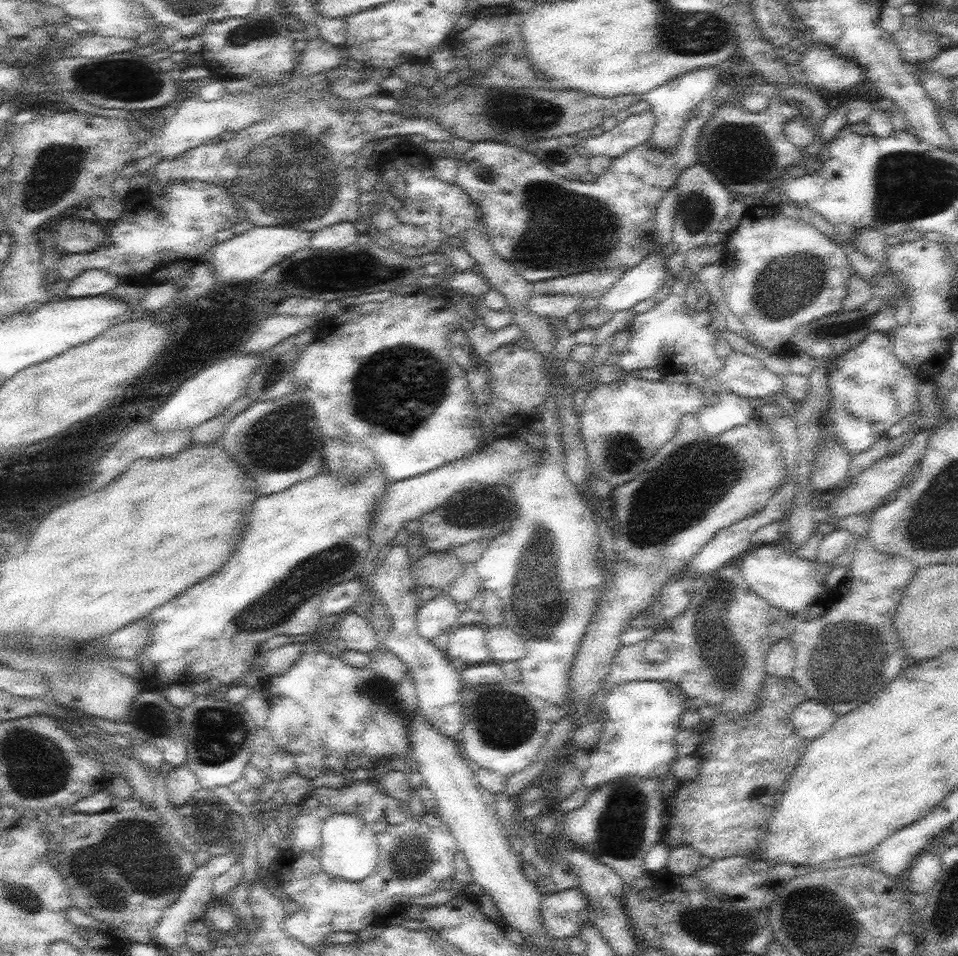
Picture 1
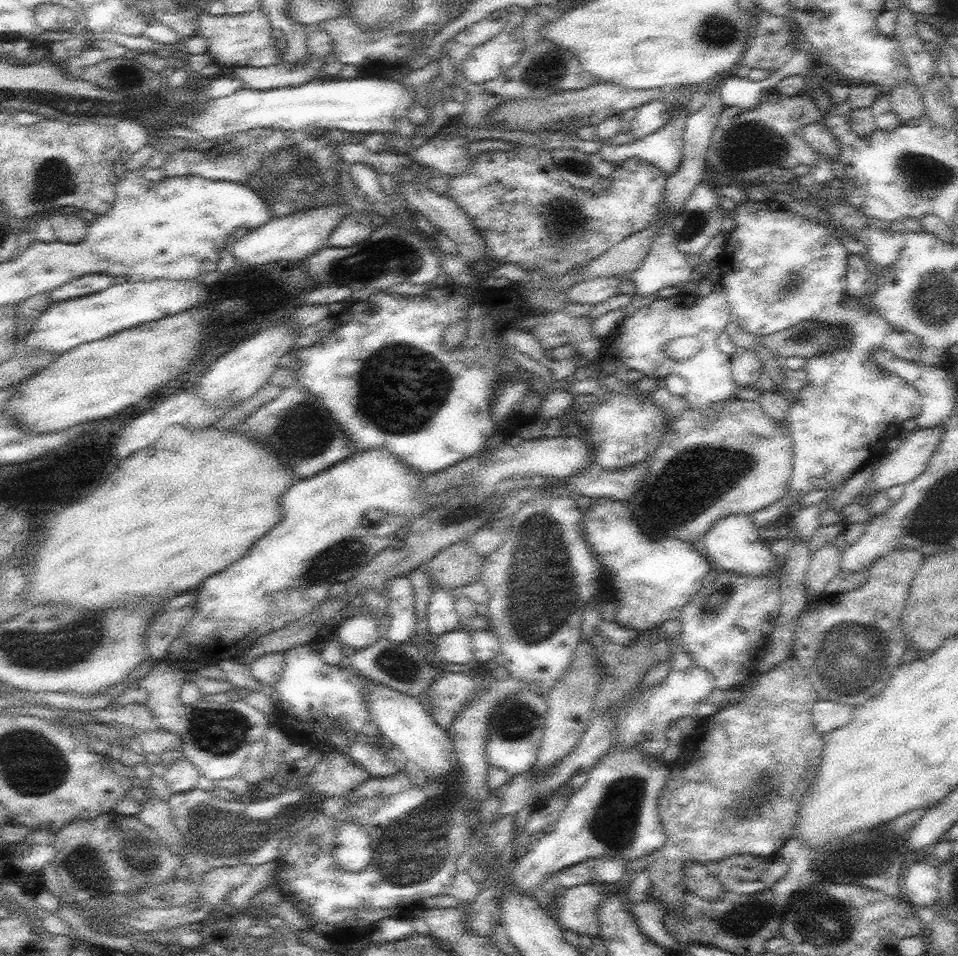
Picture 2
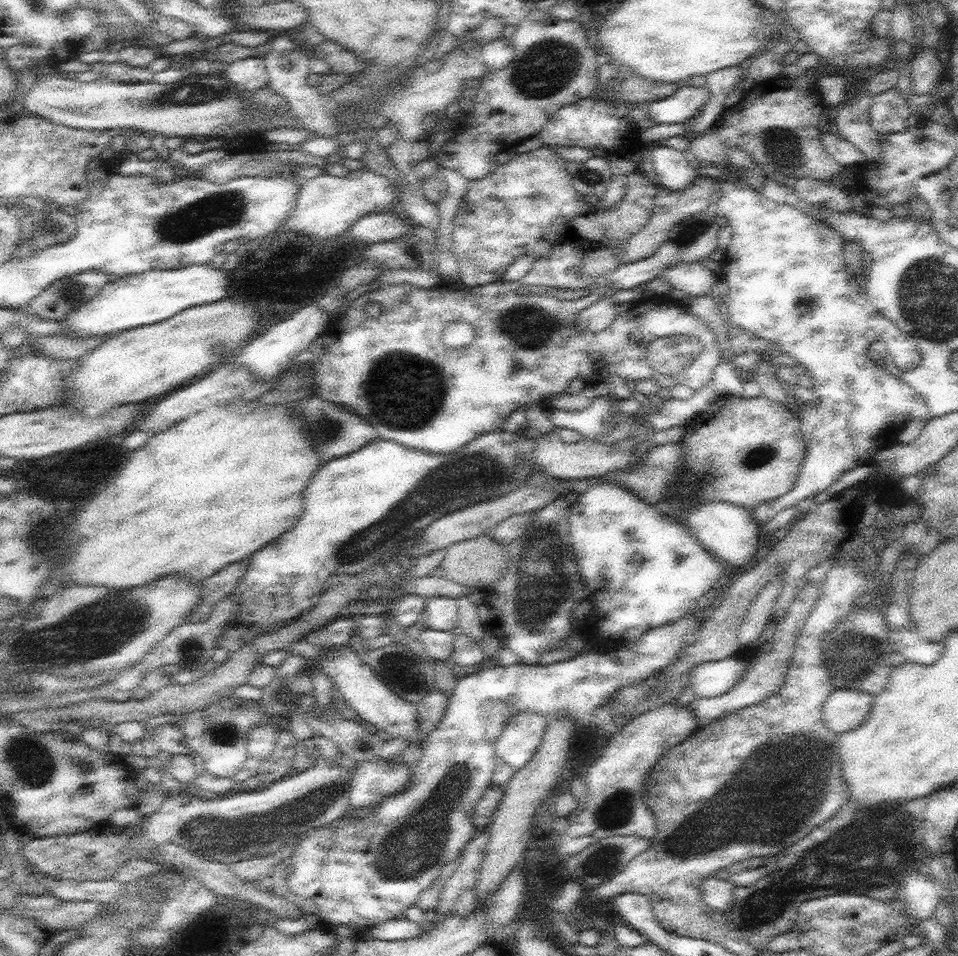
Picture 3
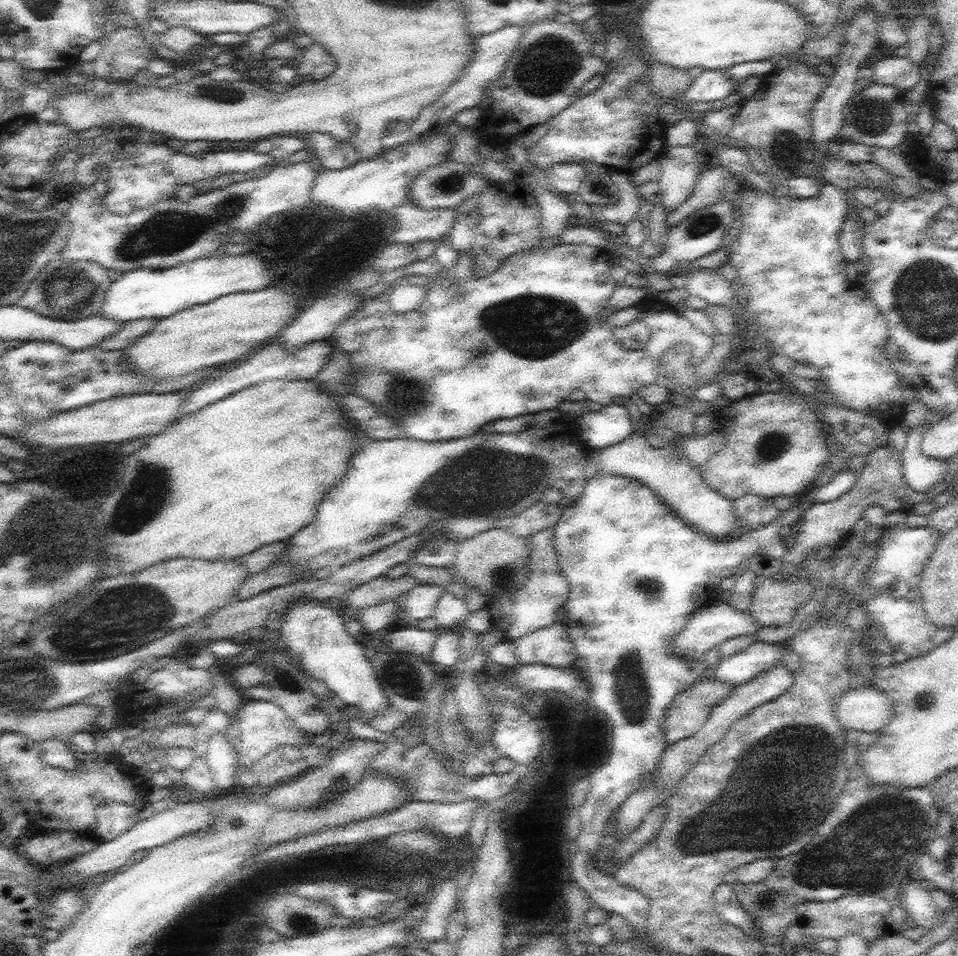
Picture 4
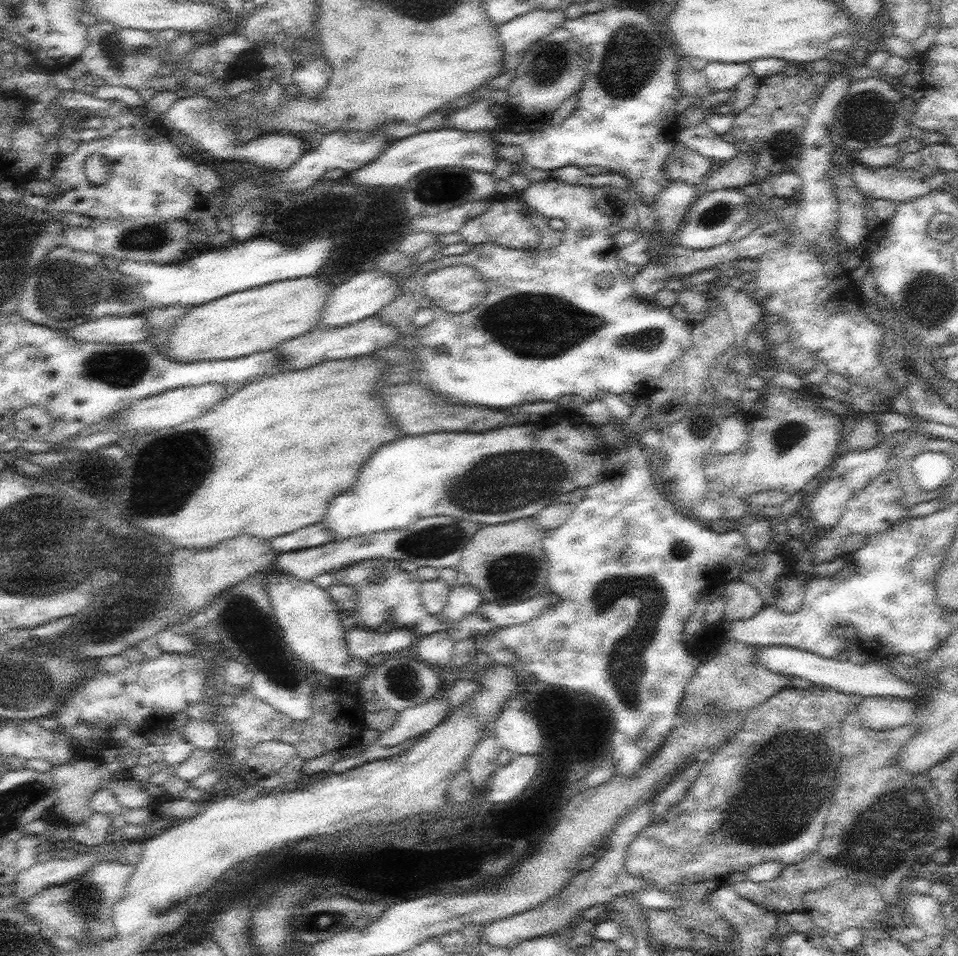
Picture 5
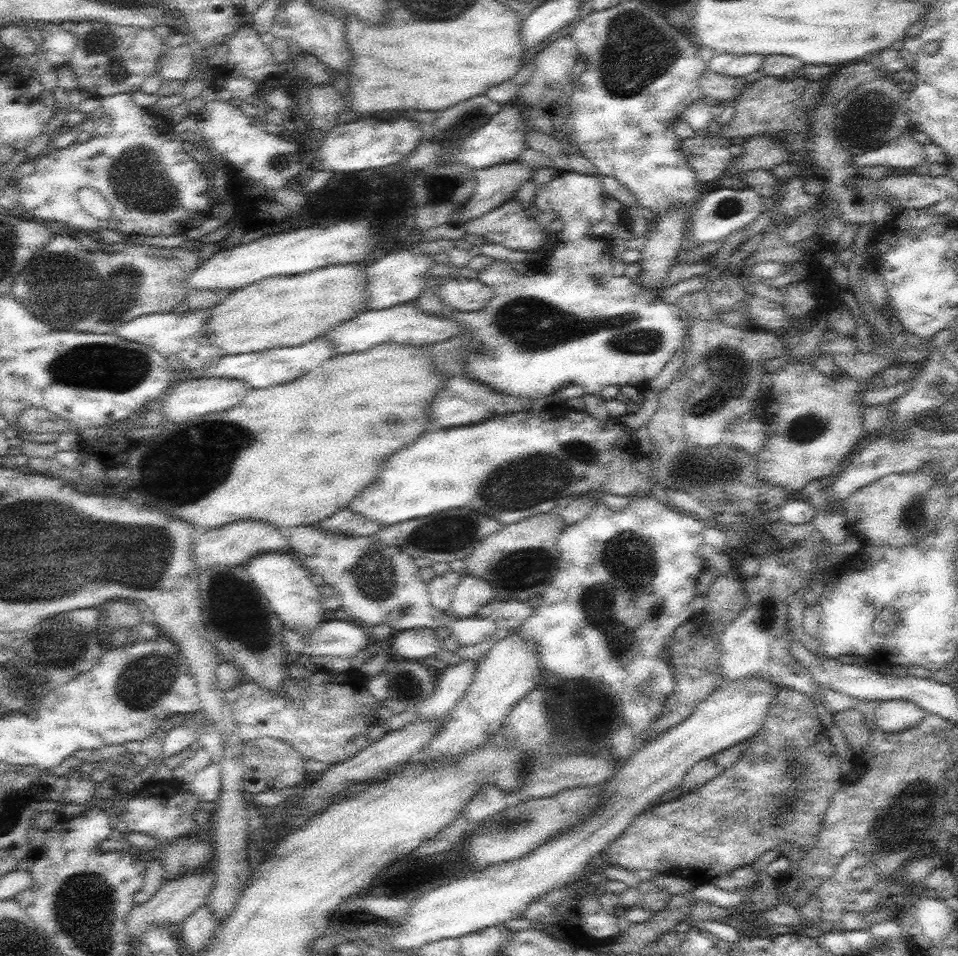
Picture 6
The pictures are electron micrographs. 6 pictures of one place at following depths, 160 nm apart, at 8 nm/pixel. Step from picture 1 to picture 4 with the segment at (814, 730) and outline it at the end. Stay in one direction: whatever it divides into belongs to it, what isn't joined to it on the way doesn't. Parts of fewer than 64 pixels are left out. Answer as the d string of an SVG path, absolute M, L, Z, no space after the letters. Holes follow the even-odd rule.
M874 686L849 689L836 707L838 720L845 732L878 732L892 720L894 711L891 696Z

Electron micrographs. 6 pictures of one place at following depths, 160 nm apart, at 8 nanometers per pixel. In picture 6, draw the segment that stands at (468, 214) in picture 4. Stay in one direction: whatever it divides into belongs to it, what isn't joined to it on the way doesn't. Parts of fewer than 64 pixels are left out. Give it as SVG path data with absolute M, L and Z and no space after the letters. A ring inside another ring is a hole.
M515 197L498 208L493 208L484 216L465 222L465 227L467 234L475 235L481 241L504 244L512 250L522 250L522 252L540 249L548 237L548 228L536 221L536 217L531 217Z

